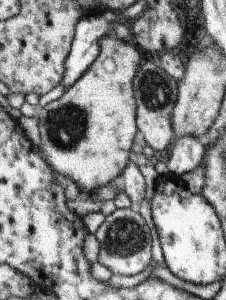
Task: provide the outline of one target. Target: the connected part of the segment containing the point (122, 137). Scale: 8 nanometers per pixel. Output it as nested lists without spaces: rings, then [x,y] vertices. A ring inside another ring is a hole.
[[[114,33],[101,37],[99,45],[100,53],[93,65],[83,73],[83,77],[66,89],[61,98],[38,108],[36,115],[41,137],[41,145],[36,149],[43,152],[53,171],[73,179],[79,185],[79,189],[84,192],[83,197],[95,193],[122,174],[127,163],[133,159],[133,147],[139,138],[133,80],[143,55],[133,43],[119,39]]]

